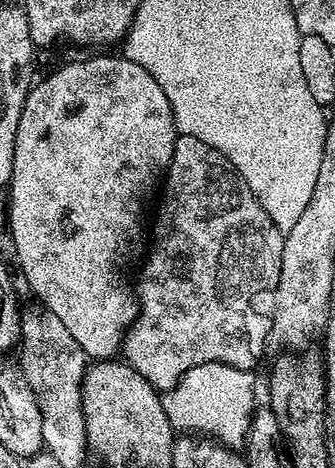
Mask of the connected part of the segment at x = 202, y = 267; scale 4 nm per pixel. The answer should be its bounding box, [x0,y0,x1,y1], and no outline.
[121,134,284,392]

